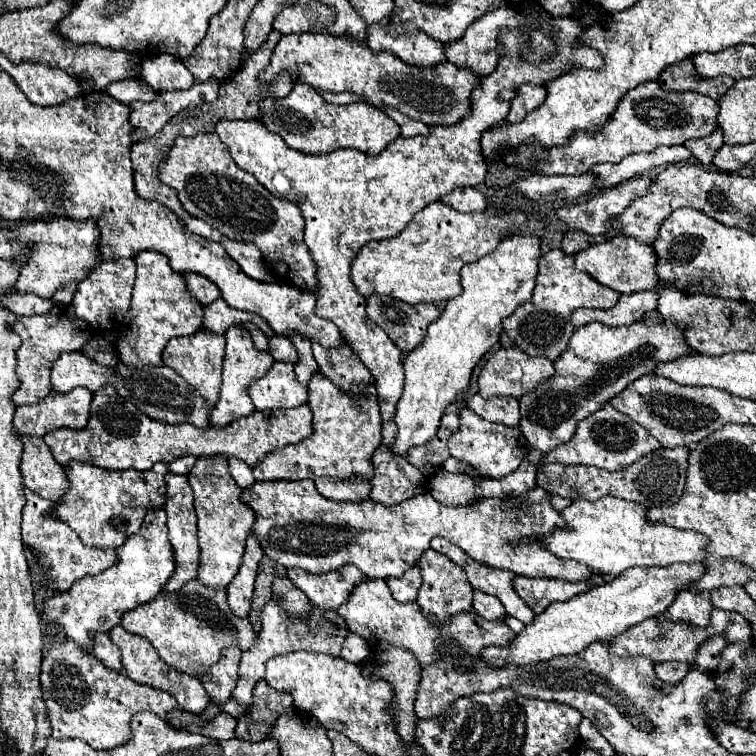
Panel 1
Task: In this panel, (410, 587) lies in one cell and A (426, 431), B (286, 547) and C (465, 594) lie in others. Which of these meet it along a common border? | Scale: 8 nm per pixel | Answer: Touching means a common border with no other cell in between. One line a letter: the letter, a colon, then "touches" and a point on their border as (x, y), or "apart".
A: apart
B: touches (403, 573)
C: touches (421, 581)

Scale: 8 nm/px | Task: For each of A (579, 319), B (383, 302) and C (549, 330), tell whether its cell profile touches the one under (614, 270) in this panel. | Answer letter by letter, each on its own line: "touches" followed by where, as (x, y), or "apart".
A: touches (641, 291)
B: apart
C: touches (593, 277)

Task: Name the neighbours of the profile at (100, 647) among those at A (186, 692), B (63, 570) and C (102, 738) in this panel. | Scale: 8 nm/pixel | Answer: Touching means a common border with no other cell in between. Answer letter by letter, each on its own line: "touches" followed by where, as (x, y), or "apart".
A: touches (118, 648)
B: apart
C: touches (104, 663)

